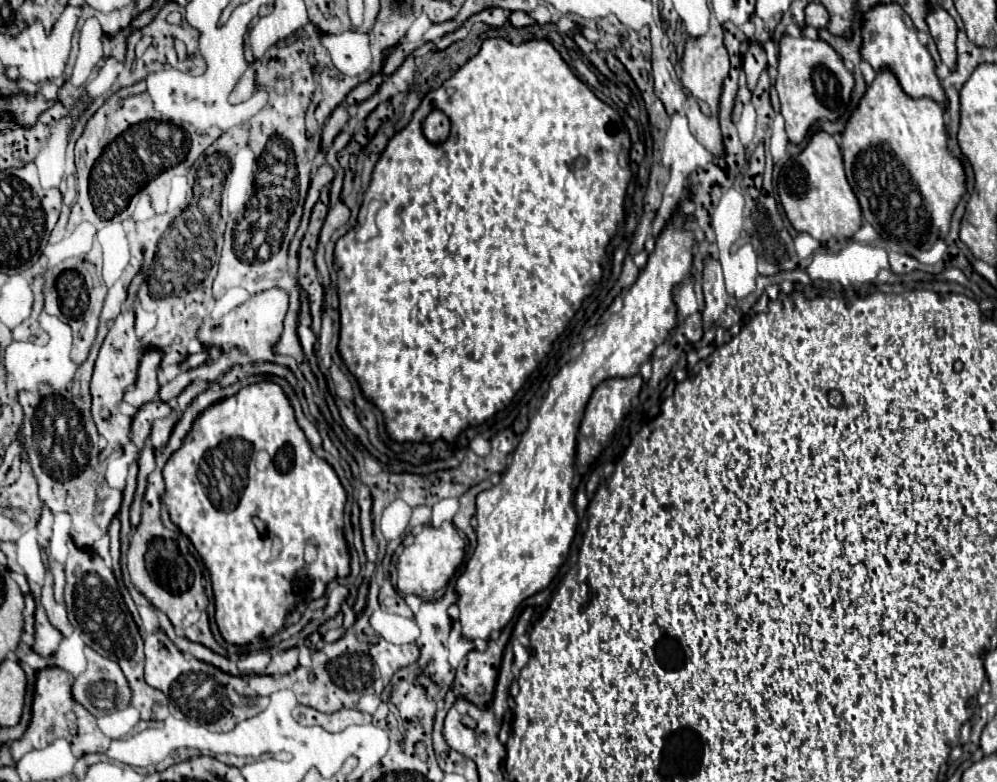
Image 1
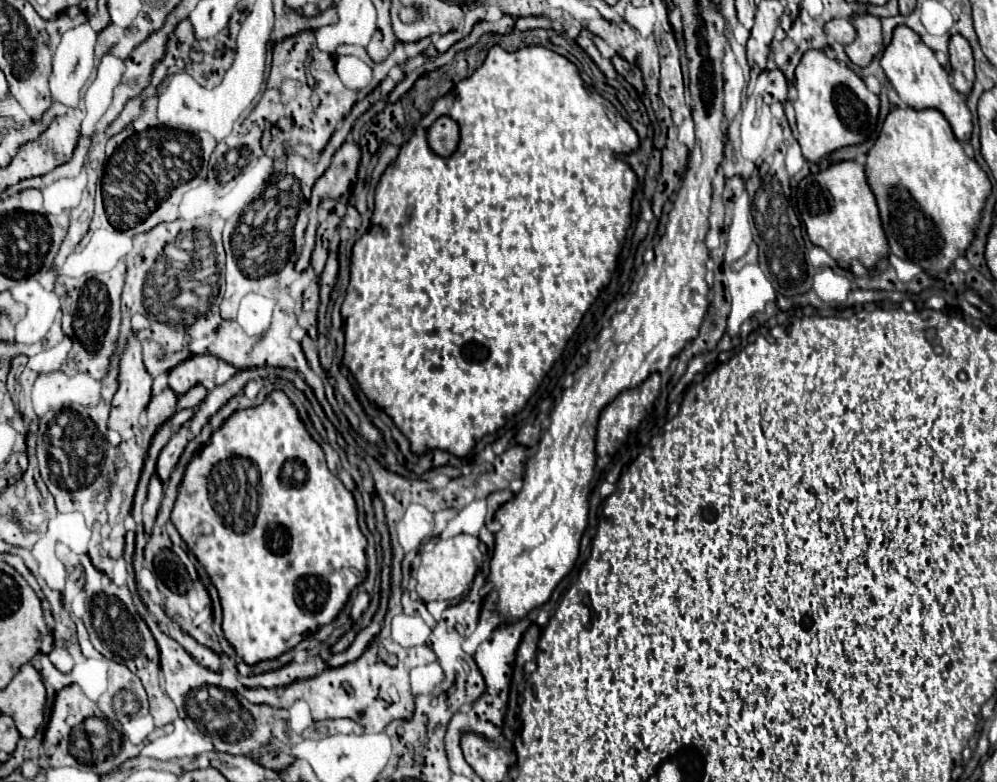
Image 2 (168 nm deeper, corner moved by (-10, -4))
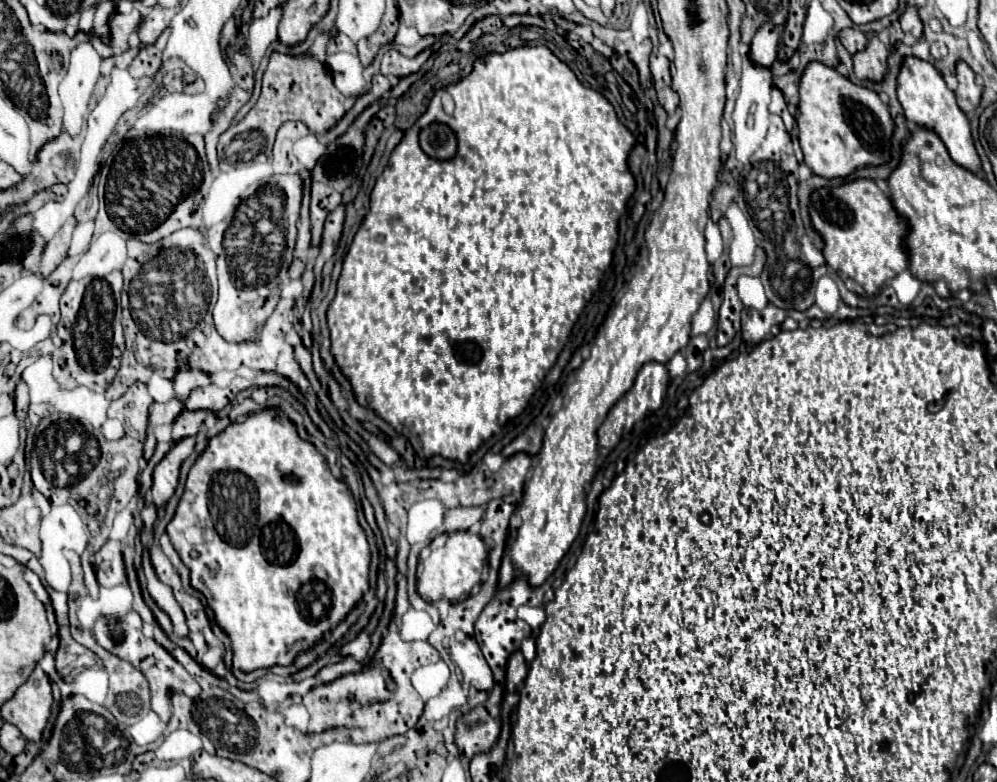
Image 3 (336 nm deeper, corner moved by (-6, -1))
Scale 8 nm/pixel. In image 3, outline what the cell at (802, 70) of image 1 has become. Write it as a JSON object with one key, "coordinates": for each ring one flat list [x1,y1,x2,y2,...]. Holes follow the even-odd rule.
{"coordinates":[[811,62,799,86,799,144,805,154,805,164,827,180,847,178,851,172,865,166,883,166,891,160,891,136,895,124,889,108,881,102,875,90,857,86,835,68,821,62]]}

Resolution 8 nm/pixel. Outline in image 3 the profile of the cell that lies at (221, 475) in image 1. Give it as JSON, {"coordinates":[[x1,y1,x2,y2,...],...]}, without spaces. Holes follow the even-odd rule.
{"coordinates":[[275,408,255,412,247,416,245,422,231,424,221,434,209,440,205,452,189,470,185,492,181,496,175,518,167,524,167,534,171,538,171,544,179,552,179,558,191,570,191,586,205,596,209,608,215,612,215,622,231,638,233,668,239,668,241,672,251,672,257,668,271,668,271,666,289,666,301,652,307,652,309,648,319,644,325,632,331,632,355,608,357,598,361,598,369,590,371,550,367,544,365,530,357,522,357,506,349,486,333,478,325,458,317,452,317,448,309,442,303,442,297,436,293,422,281,410],[191,550,197,550,201,556,193,560,189,556]]}

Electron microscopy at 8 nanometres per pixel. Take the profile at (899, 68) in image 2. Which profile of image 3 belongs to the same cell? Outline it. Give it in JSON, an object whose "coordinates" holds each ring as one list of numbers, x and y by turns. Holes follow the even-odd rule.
{"coordinates":[[905,58,897,82,899,82,897,96,899,96,899,102,905,110,905,118,919,128,927,128,927,130,935,132,943,140,943,144,949,150,949,156,953,158,955,164,967,168,973,174,979,174,981,172,981,158,973,146,969,120,961,112,961,108,957,106,955,94,947,88,943,76,931,64,925,64,923,60]]}

